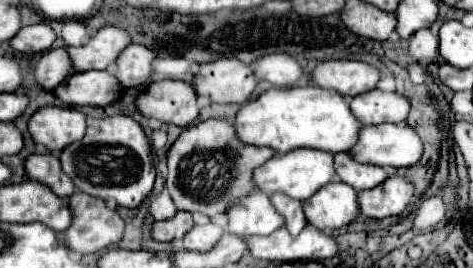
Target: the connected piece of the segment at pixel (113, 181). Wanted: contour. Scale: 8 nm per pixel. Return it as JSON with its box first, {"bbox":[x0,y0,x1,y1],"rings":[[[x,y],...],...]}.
{"bbox":[59,115,155,207],"rings":[[[125,115],[93,121],[85,137],[65,147],[59,159],[77,189],[105,201],[115,199],[123,207],[139,207],[153,189],[155,165],[151,141],[139,123]]]}

